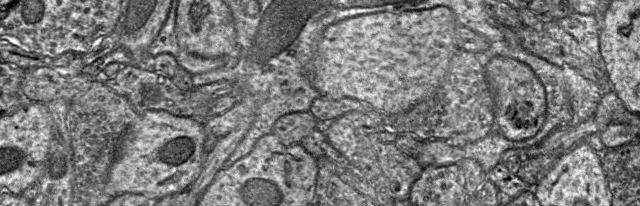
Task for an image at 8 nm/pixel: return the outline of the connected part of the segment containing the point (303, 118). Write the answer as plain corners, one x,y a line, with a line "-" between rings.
310,111
294,112
281,116
274,124
273,133
285,146
300,143
312,130
321,127

